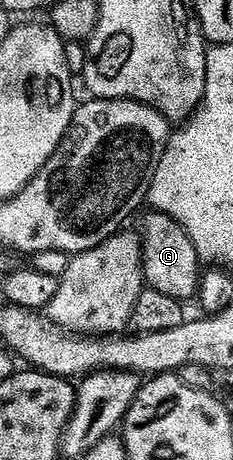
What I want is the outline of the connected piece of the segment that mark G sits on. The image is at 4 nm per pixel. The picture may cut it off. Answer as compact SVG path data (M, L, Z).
M148 212L140 222L138 237L145 283L153 290L166 292L166 296L171 298L195 299L200 288L202 261L182 224L165 214Z

